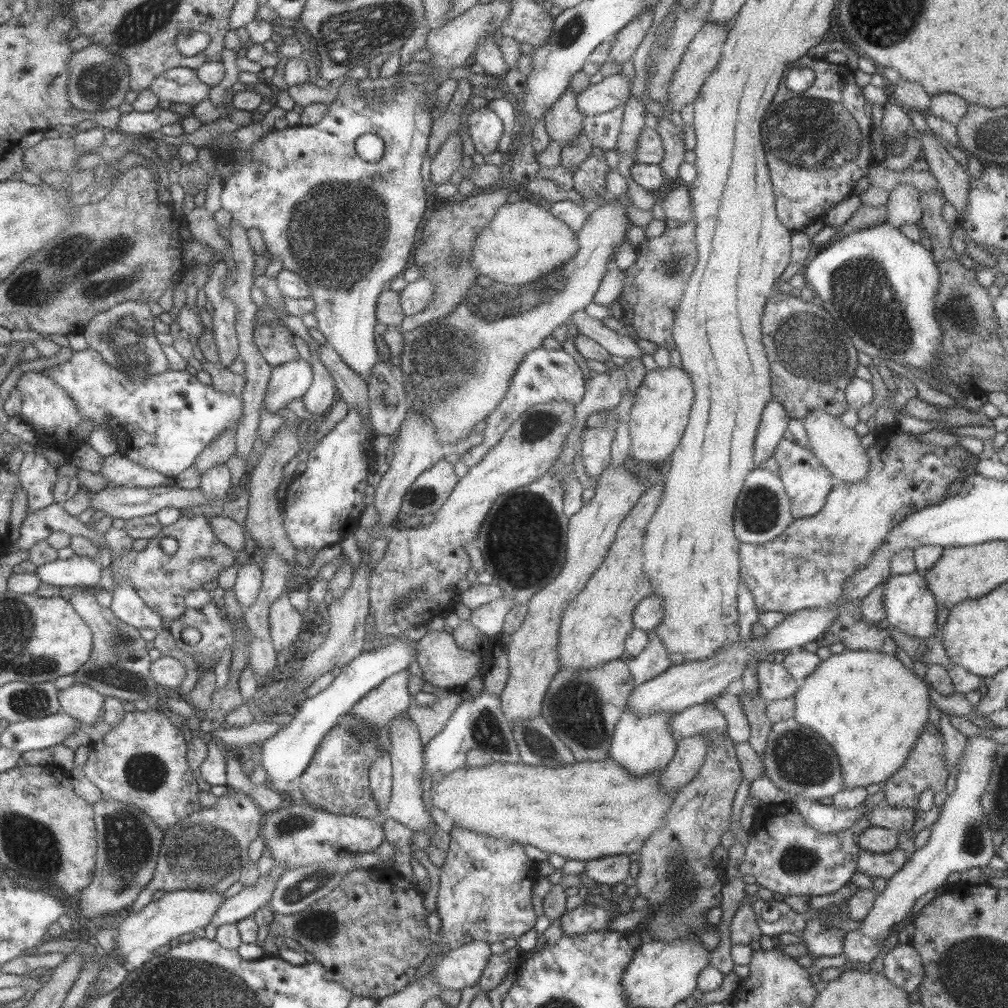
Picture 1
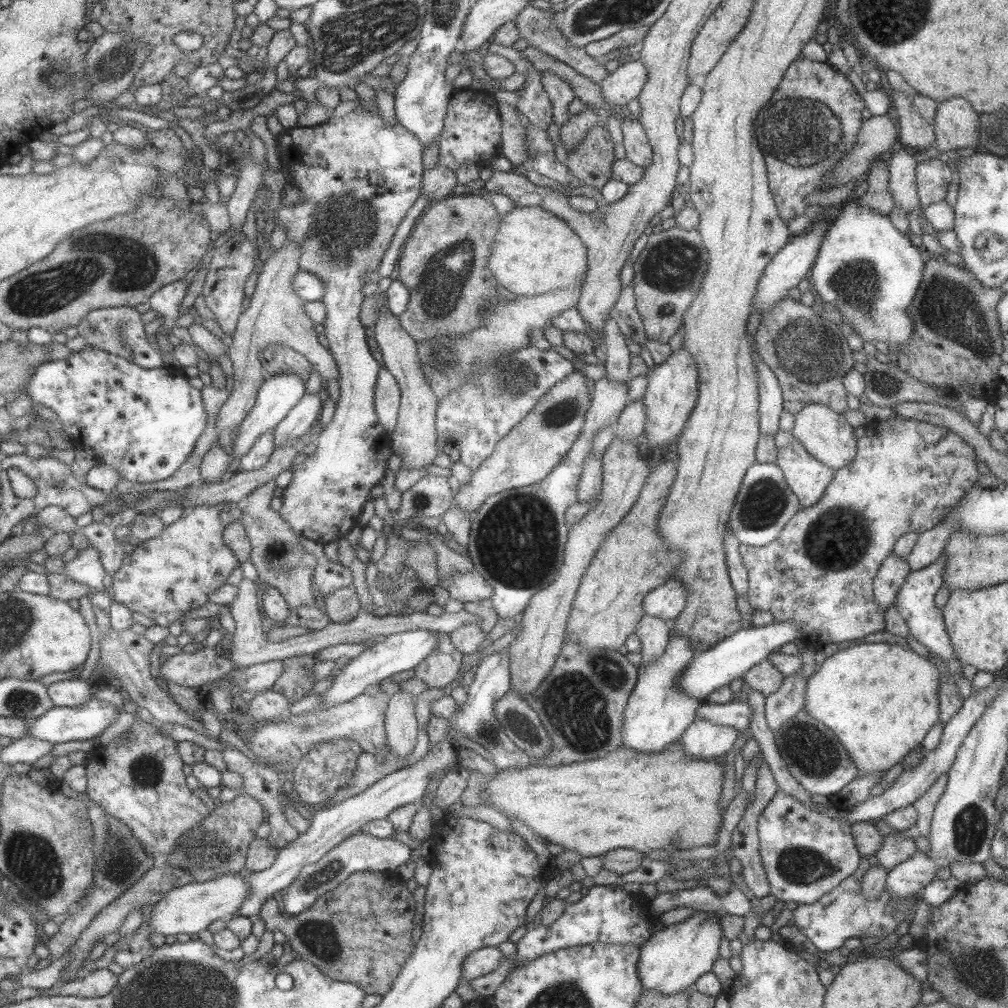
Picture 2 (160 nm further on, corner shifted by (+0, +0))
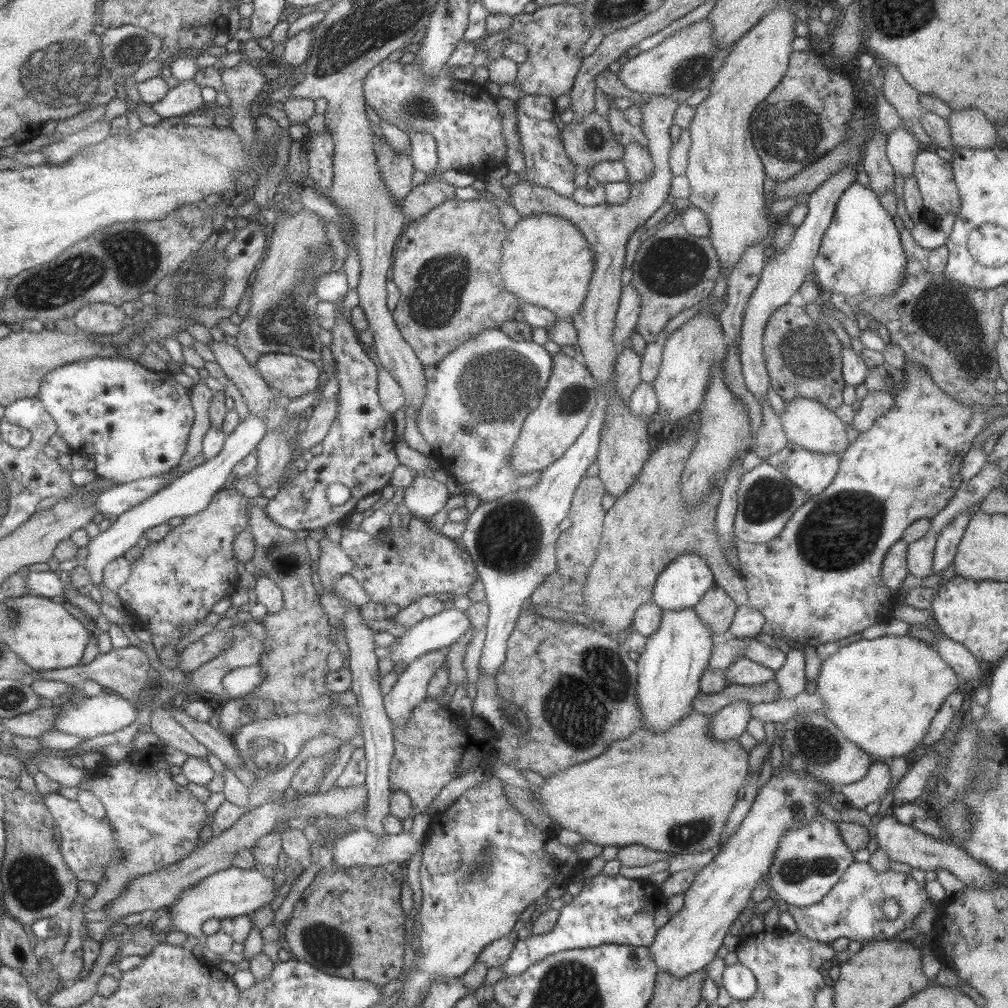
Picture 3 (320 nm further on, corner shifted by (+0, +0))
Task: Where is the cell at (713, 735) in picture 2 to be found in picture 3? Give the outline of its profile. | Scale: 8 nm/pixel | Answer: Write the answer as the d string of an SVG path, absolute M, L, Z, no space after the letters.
M733 702L720 708L710 718L710 733L719 742L737 739L750 719L751 703Z

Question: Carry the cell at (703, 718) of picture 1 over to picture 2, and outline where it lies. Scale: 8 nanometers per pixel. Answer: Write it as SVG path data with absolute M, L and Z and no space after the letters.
M745 701L727 703L701 702L696 710L696 719L704 718L716 725L735 727L739 732L747 730L752 708Z

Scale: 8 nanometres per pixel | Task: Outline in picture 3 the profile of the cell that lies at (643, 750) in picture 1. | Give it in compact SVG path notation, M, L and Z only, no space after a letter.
M694 607L683 610L663 609L659 626L646 636L644 649L636 661L638 707L642 712L642 726L662 731L677 719L692 713L690 702L700 691L698 682L709 664L712 653L712 630L697 616Z

